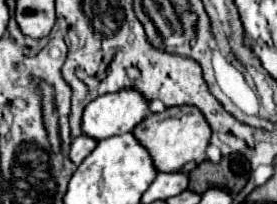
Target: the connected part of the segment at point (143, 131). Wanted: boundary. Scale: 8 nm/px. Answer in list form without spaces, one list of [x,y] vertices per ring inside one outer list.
[[[169,107],[161,113],[147,115],[135,129],[135,139],[149,151],[153,167],[159,173],[189,173],[201,161],[205,161],[205,149],[211,139],[211,129],[197,107]]]

